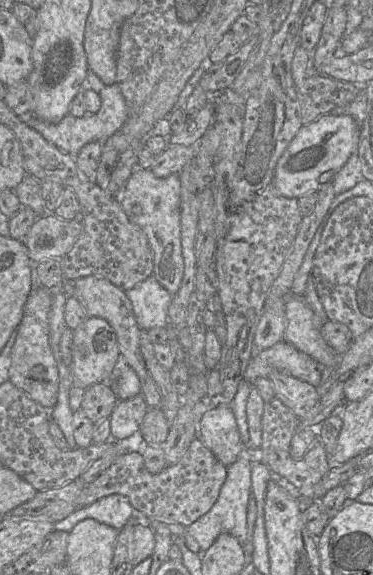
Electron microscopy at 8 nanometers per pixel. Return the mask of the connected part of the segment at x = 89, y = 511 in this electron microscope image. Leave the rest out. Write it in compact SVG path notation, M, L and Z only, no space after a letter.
M110 494L94 503L75 509L65 519L56 522L53 530L70 532L75 525L87 518L95 519L117 530L122 529L132 518L135 510L129 499L122 494Z

